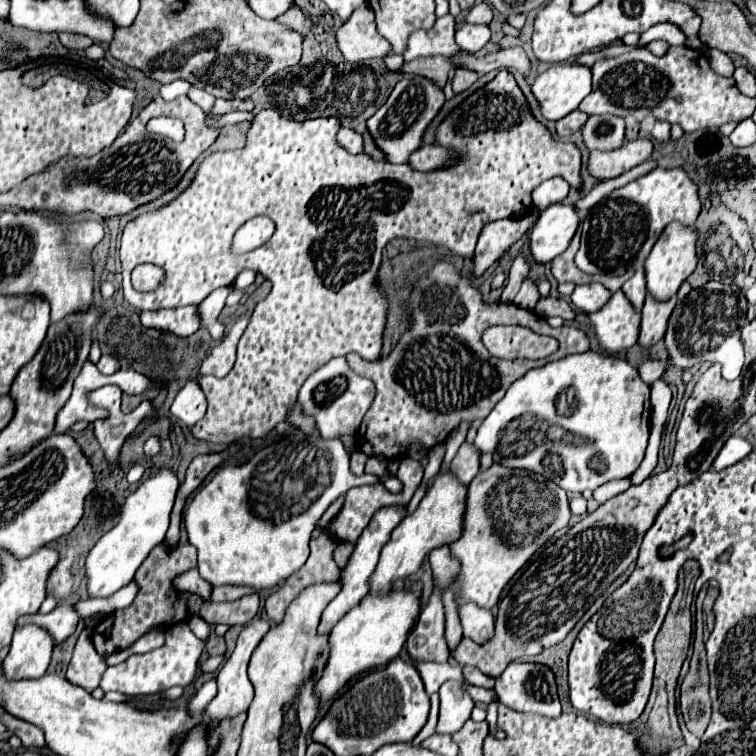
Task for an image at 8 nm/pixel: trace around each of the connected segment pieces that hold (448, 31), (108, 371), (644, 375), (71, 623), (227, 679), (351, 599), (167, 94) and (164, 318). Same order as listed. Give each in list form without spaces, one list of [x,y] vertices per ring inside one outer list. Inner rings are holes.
[[[442,16],[430,30],[416,30],[408,38],[408,46],[404,50],[404,60],[414,60],[420,56],[454,56],[460,48],[454,42],[454,18]]]
[[[102,356],[96,366],[98,366],[98,370],[105,375],[111,375],[120,370],[120,362],[118,362],[118,358],[114,358],[114,356]]]
[[[659,362],[645,363],[643,365],[639,368],[639,374],[641,379],[649,385],[660,379],[665,370],[664,366]],[[643,365],[650,367],[643,368]]]
[[[58,604],[50,614],[29,614],[18,618],[17,626],[21,626],[23,622],[34,622],[38,626],[42,626],[44,630],[50,632],[50,636],[54,638],[56,644],[60,644],[62,640],[66,640],[68,636],[74,634],[76,626],[78,626],[78,612],[74,608],[74,604]]]
[[[252,620],[244,626],[244,630],[240,632],[238,636],[238,642],[236,642],[236,648],[232,652],[232,656],[228,658],[228,662],[220,668],[218,672],[218,696],[208,704],[206,708],[206,714],[208,718],[220,722],[222,718],[226,716],[236,716],[240,714],[242,710],[248,710],[252,698],[254,698],[254,686],[248,678],[248,664],[250,664],[250,656],[254,652],[254,648],[258,646],[258,642],[262,640],[262,636],[270,630],[270,624],[266,620]]]
[[[386,506],[382,510],[378,510],[370,524],[366,526],[366,530],[362,532],[362,536],[358,538],[358,544],[354,548],[354,554],[350,558],[350,562],[346,564],[346,568],[342,570],[342,592],[328,604],[328,608],[324,610],[322,614],[322,620],[320,620],[320,632],[330,632],[334,628],[334,624],[350,610],[354,608],[368,592],[370,592],[370,578],[376,570],[376,564],[378,564],[378,558],[380,558],[380,552],[382,552],[382,546],[386,546],[386,542],[390,540],[390,534],[392,530],[406,518],[406,506]]]
[[[174,80],[166,86],[160,86],[160,96],[164,100],[174,100],[178,96],[186,96],[188,94],[188,84],[182,82],[182,80]]]
[[[196,305],[176,309],[144,310],[140,314],[140,320],[142,326],[162,330],[178,338],[192,336],[198,330],[201,321]]]

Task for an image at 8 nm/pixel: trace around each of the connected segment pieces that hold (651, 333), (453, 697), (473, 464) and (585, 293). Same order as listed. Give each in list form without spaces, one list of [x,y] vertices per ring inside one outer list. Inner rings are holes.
[[[650,294],[646,296],[644,308],[642,308],[642,326],[640,326],[640,338],[638,344],[642,348],[652,346],[654,342],[658,342],[668,326],[668,318],[674,310],[676,298],[670,298],[670,302],[654,302],[654,298],[650,298]]]
[[[454,680],[444,682],[438,694],[440,694],[440,718],[438,718],[436,732],[454,734],[470,718],[474,700],[470,698],[462,682],[454,682]]]
[[[464,442],[458,450],[458,454],[454,456],[452,460],[452,466],[450,466],[458,480],[464,482],[464,484],[470,484],[472,478],[478,474],[480,470],[480,450],[468,442]]]
[[[584,284],[574,288],[570,300],[578,310],[592,314],[598,312],[606,304],[606,300],[610,300],[610,296],[612,294],[602,284]]]

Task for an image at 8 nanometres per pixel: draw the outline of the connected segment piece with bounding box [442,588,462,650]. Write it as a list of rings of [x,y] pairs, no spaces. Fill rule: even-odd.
[[[448,588],[442,596],[444,600],[444,610],[446,610],[446,640],[448,648],[456,648],[456,644],[462,640],[462,626],[458,618],[458,606],[454,602],[454,592]]]

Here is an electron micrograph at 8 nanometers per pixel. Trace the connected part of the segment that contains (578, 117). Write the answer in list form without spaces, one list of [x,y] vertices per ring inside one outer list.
[[[580,110],[570,112],[566,118],[562,118],[562,120],[556,122],[556,132],[558,132],[558,136],[570,136],[570,134],[574,134],[576,130],[582,128],[582,124],[586,122],[586,118],[588,118],[588,116],[586,116],[584,112],[580,112]]]

